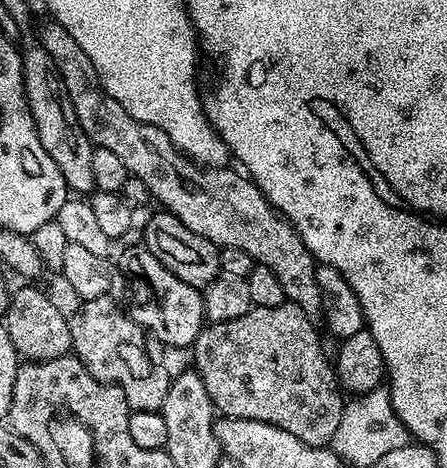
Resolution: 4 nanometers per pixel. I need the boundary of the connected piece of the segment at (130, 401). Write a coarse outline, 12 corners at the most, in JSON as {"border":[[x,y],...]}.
{"border":[[114,295],[70,317],[74,355],[131,412],[157,412],[169,377]]}

